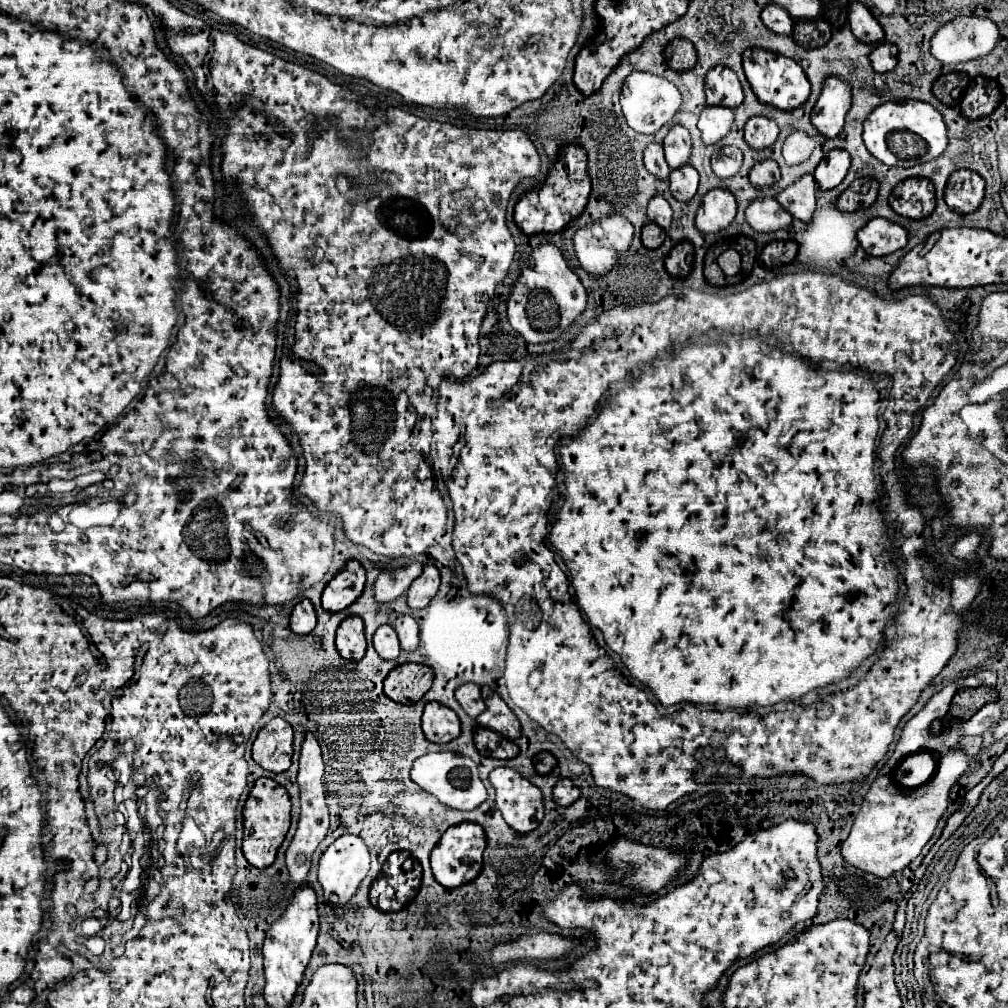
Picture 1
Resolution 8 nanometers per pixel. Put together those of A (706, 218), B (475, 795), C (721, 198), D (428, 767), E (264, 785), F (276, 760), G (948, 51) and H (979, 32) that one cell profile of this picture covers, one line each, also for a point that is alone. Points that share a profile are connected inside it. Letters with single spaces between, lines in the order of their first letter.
A C
B D
E
F
G H

